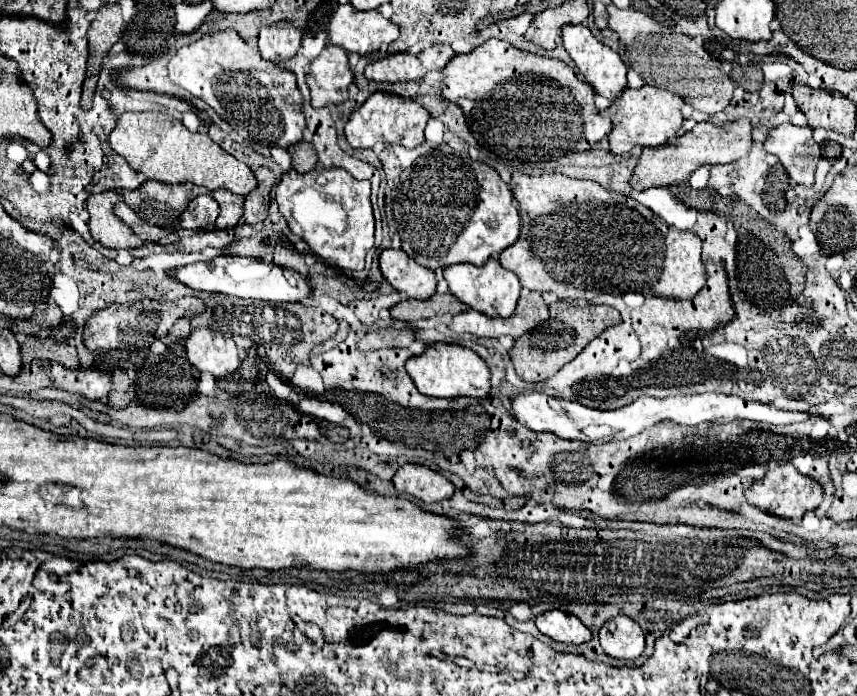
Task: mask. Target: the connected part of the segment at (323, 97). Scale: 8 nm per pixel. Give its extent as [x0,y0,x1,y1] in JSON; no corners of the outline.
[307,45,353,109]

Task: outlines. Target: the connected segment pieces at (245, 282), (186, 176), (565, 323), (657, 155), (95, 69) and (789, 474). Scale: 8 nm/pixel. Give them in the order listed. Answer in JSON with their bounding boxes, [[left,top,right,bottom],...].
[[167,255,311,301],[111,111,257,195],[511,301,621,383],[629,121,751,191],[81,5,123,111],[746,463,823,523]]

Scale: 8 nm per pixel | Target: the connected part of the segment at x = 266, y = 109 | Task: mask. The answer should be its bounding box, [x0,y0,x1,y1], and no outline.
[169,29,303,149]

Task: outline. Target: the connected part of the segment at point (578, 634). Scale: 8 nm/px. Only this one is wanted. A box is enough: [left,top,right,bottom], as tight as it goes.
[535,609,591,645]

